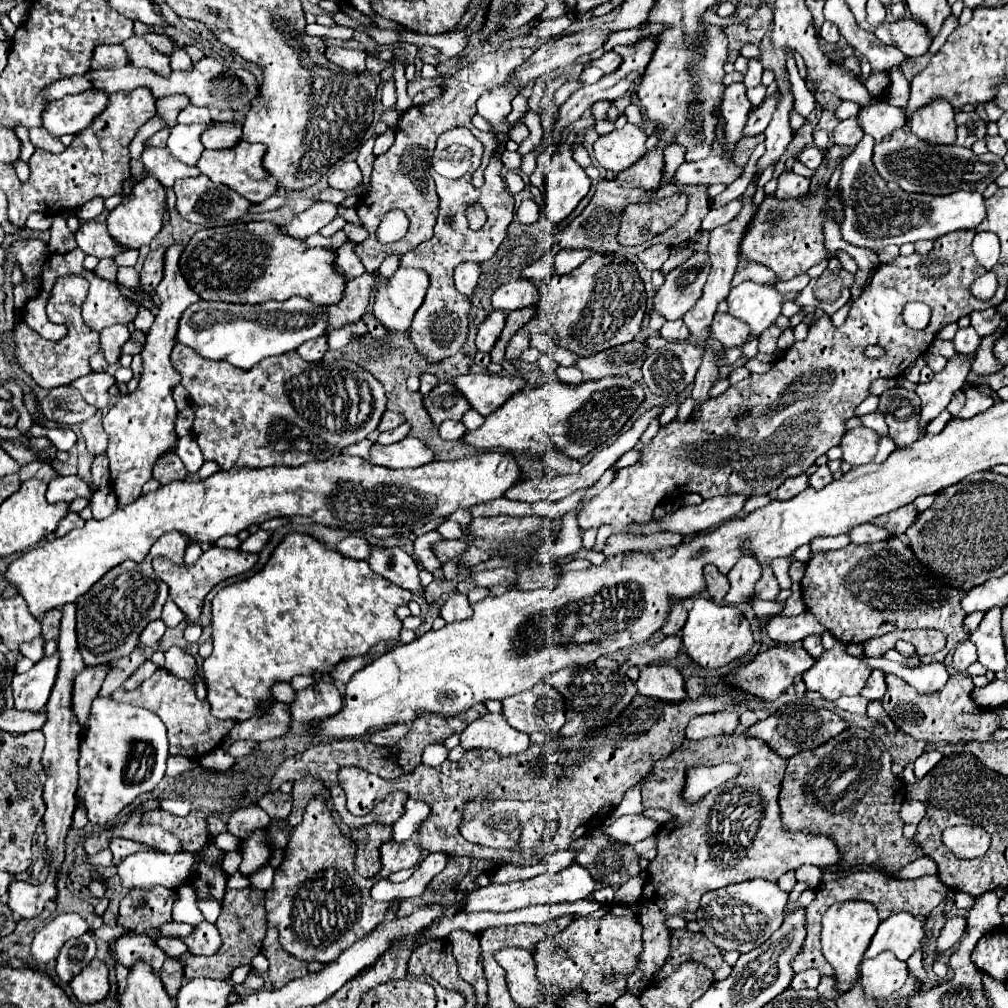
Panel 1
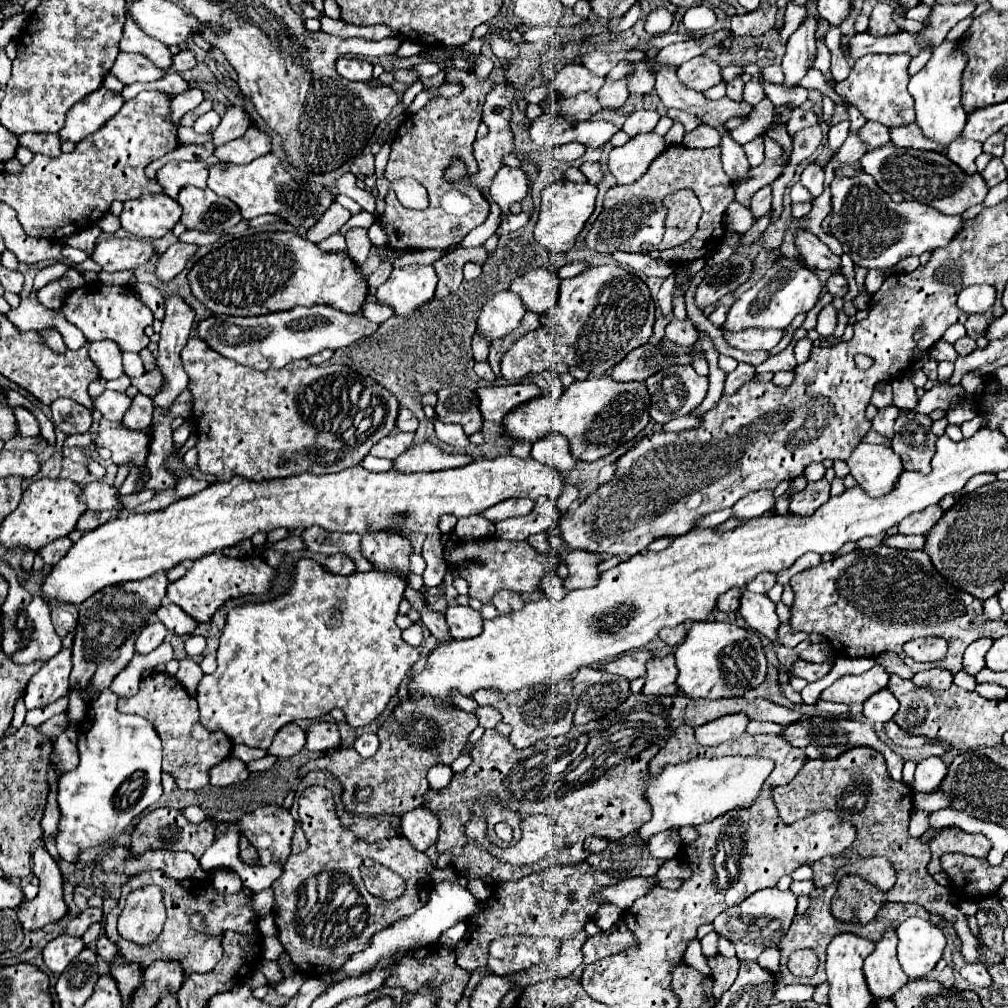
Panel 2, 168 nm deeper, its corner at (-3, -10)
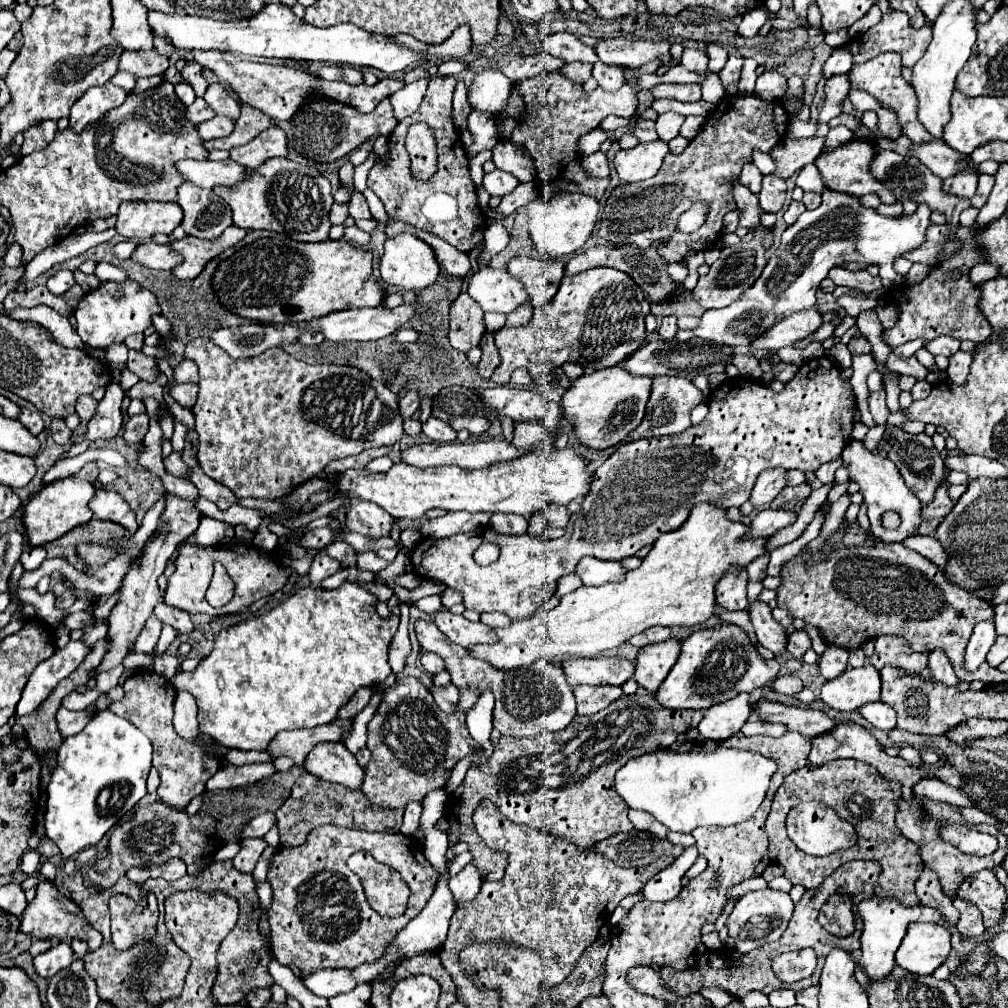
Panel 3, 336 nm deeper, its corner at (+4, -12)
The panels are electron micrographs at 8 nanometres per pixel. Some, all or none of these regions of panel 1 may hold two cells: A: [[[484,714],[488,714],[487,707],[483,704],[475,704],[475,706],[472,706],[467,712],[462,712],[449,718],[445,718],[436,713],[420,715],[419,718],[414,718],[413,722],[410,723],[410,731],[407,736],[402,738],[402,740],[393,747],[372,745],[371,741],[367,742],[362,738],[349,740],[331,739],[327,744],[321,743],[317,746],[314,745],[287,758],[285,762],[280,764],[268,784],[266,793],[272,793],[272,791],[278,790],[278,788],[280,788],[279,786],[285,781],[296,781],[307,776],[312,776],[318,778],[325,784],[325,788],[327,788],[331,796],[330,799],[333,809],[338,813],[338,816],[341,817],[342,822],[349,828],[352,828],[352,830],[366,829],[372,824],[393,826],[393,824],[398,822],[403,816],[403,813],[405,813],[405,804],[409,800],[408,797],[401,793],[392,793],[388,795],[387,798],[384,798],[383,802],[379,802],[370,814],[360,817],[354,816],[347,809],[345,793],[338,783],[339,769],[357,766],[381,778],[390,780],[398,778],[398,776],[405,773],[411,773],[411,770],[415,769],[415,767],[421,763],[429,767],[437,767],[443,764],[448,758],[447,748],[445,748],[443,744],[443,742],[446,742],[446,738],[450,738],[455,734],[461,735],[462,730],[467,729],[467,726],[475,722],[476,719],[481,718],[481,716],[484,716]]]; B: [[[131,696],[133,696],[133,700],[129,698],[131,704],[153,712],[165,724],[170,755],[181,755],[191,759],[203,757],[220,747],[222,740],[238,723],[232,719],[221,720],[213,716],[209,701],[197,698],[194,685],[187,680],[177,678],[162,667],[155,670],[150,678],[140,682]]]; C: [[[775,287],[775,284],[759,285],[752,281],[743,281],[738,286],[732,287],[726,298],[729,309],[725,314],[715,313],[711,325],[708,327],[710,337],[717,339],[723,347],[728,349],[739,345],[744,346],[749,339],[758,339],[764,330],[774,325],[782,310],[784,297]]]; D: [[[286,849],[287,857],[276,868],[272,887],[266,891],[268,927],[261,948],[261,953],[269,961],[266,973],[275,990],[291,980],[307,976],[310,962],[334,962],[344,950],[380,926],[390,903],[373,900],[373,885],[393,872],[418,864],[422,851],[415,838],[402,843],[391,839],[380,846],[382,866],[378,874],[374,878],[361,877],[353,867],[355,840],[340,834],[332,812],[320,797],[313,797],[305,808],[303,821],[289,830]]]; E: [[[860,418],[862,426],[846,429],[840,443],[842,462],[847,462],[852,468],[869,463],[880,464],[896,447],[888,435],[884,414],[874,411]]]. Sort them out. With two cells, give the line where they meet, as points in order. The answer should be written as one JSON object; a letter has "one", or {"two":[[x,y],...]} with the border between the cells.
{"A":{"two":[[442,744],[437,742],[430,743],[421,753],[422,762]]},"B":"one","C":{"two":[[727,313],[740,319],[745,324],[749,330],[749,338]]},"D":{"two":[[268,927],[271,926],[277,931],[278,941],[284,949],[297,958],[308,962]]},"E":{"two":[[862,425],[870,427],[880,435],[887,435]]}}

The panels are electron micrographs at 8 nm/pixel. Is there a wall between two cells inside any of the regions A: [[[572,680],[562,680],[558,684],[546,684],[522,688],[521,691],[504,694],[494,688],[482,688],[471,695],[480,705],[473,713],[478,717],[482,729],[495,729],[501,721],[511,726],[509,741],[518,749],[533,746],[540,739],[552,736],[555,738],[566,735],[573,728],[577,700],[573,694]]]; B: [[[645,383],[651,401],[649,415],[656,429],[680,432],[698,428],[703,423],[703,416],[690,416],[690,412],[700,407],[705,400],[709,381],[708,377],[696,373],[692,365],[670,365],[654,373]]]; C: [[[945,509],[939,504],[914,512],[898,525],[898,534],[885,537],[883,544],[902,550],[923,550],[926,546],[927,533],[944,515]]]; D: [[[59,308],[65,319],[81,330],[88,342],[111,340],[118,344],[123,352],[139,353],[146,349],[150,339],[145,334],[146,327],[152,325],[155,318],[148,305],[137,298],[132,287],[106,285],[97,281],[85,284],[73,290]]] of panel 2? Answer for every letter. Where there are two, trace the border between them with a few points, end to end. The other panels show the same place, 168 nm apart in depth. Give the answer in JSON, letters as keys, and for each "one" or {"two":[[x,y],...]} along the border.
{"A":{"two":[[480,705],[488,704],[495,707],[501,715],[501,720]]},"B":{"two":[[689,415],[671,419],[661,428]]},"C":{"two":[[899,533],[913,534],[926,535]]},"D":"one"}

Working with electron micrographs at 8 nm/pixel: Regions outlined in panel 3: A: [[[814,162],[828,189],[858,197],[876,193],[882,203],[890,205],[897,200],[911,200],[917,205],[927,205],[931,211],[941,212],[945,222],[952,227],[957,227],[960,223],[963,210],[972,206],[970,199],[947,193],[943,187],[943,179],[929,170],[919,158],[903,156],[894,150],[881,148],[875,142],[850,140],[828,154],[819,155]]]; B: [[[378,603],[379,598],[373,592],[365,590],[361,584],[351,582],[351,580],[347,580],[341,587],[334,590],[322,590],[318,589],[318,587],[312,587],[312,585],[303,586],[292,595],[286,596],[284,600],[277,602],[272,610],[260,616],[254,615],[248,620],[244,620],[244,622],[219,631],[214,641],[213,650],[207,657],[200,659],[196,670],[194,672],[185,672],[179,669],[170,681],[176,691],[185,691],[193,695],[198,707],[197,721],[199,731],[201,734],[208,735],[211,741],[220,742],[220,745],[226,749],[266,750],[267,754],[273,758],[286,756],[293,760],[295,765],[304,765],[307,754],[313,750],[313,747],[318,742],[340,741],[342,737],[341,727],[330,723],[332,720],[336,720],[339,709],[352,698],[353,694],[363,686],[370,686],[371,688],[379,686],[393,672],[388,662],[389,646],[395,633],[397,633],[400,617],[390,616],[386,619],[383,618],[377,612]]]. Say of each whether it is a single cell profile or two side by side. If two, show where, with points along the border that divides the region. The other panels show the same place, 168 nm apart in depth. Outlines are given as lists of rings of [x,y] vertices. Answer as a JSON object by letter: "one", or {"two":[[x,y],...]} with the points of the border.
{"A":{"two":[[876,145],[868,168],[870,173],[896,200]]},"B":{"two":[[329,724],[283,729],[270,740],[266,749]]}}

